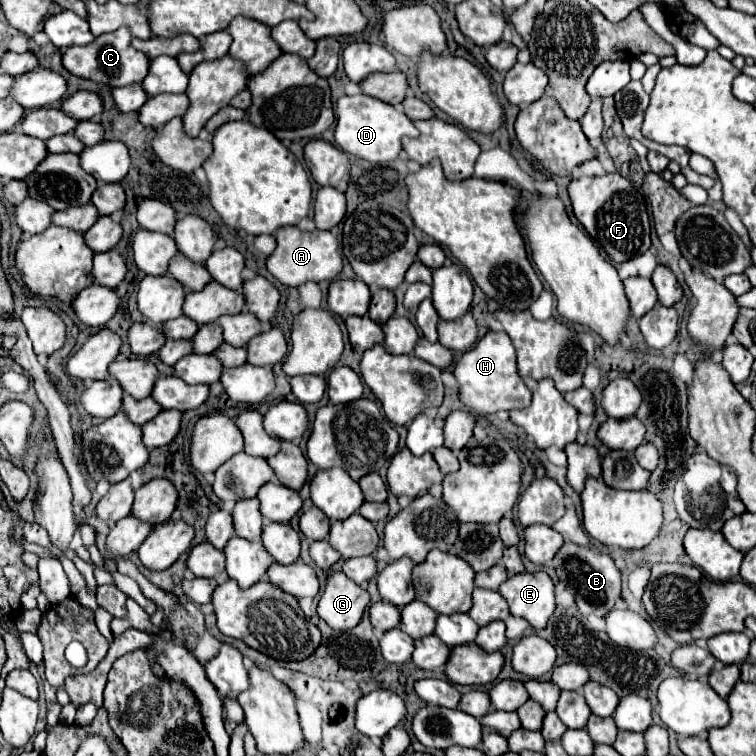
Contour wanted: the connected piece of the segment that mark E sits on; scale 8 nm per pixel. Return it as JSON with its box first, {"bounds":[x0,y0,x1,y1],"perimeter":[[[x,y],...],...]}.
{"bounds":[499,572,555,630],"perimeter":[[[521,572],[499,586],[513,616],[525,618],[533,630],[541,630],[555,610],[553,580],[545,572]]]}

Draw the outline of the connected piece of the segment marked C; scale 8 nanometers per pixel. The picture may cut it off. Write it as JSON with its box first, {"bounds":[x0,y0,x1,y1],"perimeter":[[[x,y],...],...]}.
{"bounds":[63,28,149,86],"perimeter":[[[119,28],[115,32],[97,36],[87,46],[67,48],[63,52],[63,66],[79,78],[87,78],[87,80],[101,82],[107,86],[127,86],[127,84],[141,82],[147,76],[149,60],[147,60],[147,56],[143,56],[143,52],[139,52],[131,46],[131,32],[127,28]]]}

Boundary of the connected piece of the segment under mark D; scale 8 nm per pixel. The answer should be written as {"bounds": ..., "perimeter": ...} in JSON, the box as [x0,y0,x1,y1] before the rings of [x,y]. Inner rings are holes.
{"bounds":[335,94,419,164],"perimeter":[[[365,94],[341,96],[335,104],[335,116],[337,116],[335,140],[337,140],[339,148],[353,154],[353,156],[357,156],[357,158],[375,162],[375,164],[395,160],[401,152],[401,138],[403,136],[411,136],[411,138],[419,136],[419,130],[403,114],[401,108],[389,106],[381,100],[369,98]]]}

